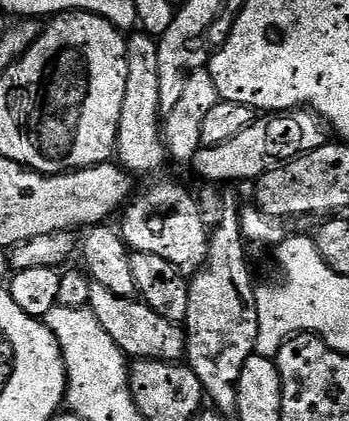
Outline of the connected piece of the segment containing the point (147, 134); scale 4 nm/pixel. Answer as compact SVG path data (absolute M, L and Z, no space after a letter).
M135 34L127 39L125 105L121 105L121 121L119 122L115 149L118 166L122 170L138 176L137 174L147 175L150 171L161 170L163 162L168 162L169 154L161 134L159 113L159 89L161 87L161 79L157 74L159 44L150 35Z

